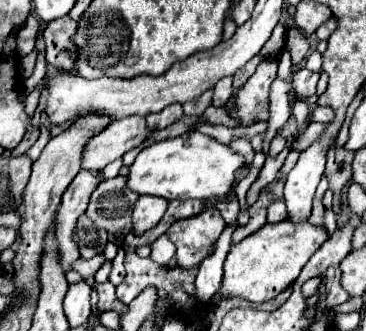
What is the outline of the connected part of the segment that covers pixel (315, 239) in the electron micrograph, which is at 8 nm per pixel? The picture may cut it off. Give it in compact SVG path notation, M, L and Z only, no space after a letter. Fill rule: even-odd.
M280 221L276 225L264 225L260 231L232 245L224 263L224 281L216 297L242 297L252 303L264 303L282 293L300 275L308 259L320 249L328 239L324 227L292 221Z

